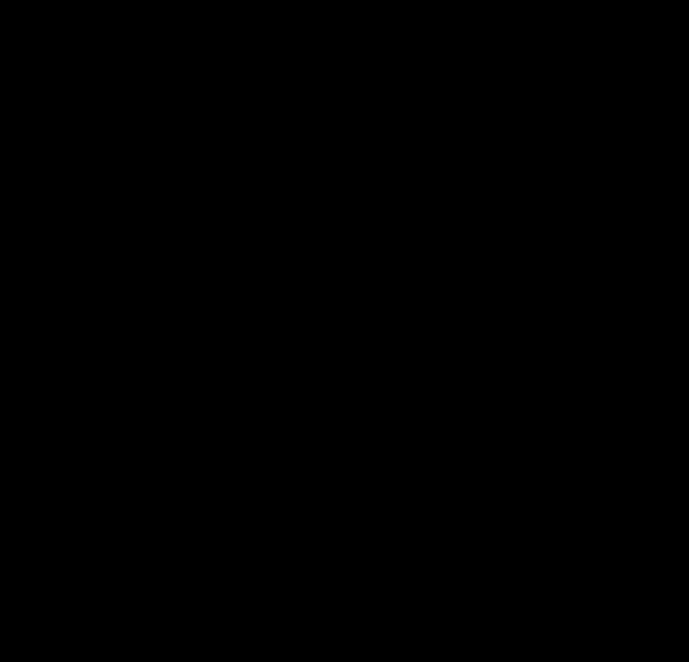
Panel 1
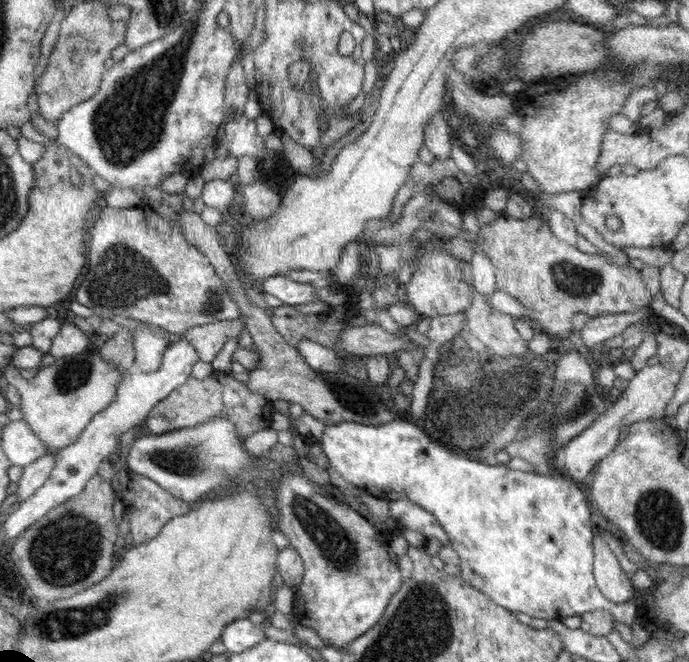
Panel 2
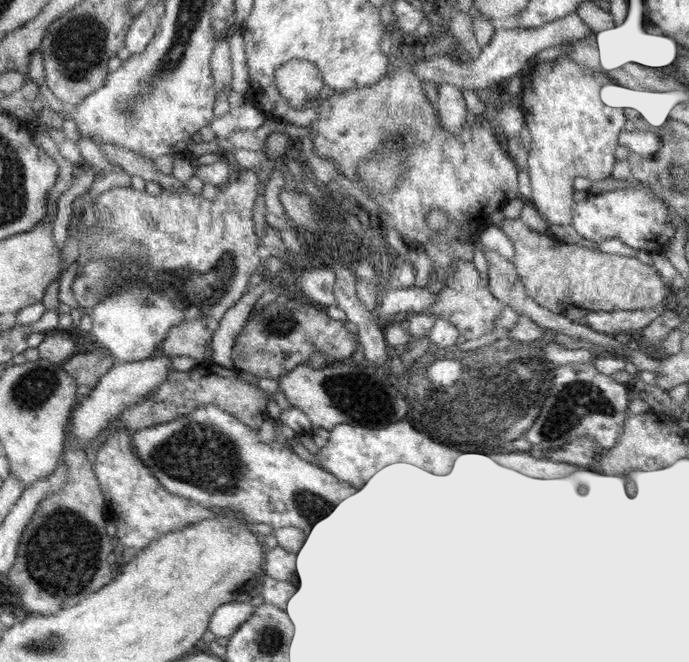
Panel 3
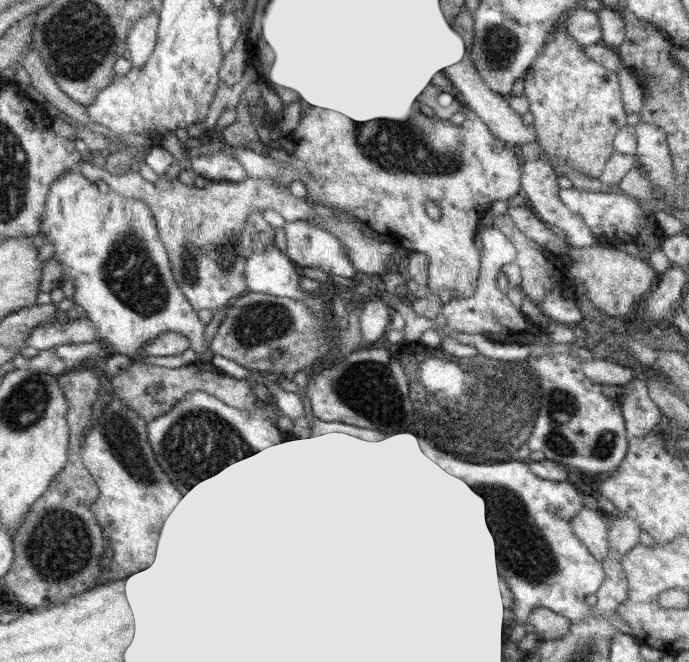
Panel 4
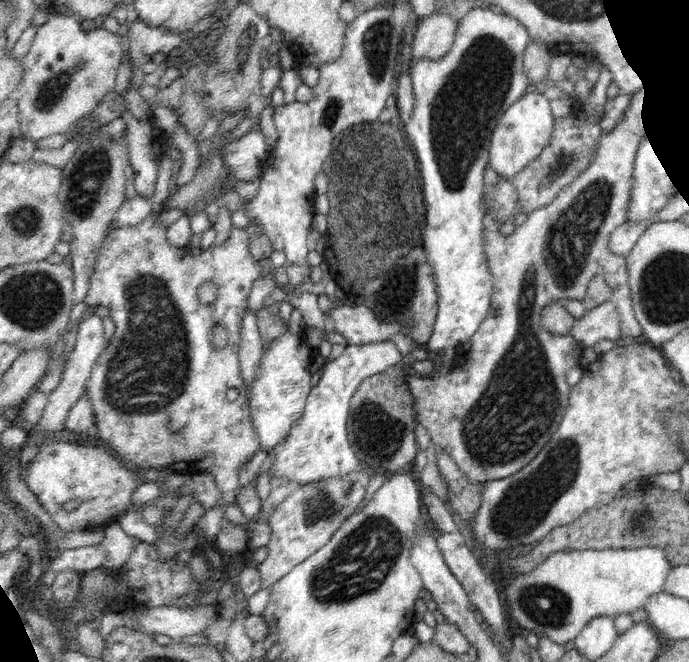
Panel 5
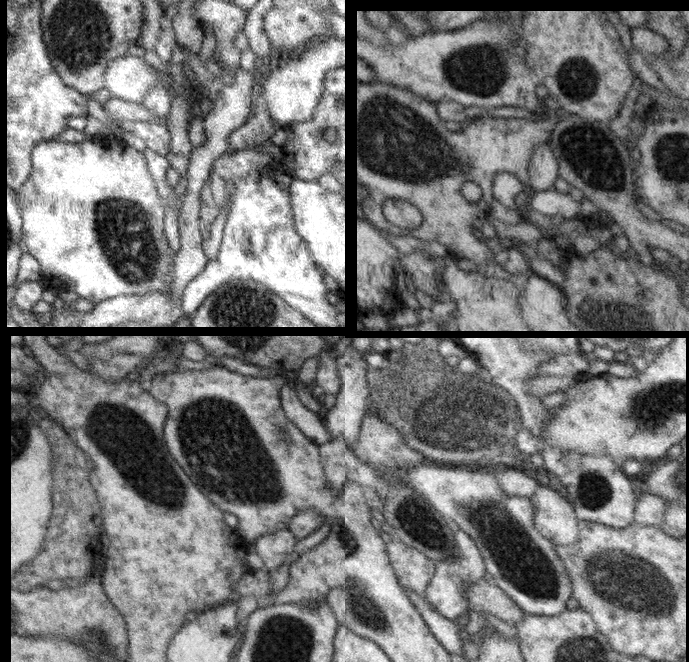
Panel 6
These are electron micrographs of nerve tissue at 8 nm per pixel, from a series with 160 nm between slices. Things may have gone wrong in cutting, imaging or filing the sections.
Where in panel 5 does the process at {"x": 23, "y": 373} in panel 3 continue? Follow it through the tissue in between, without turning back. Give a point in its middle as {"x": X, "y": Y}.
{"x": 557, "y": 597}

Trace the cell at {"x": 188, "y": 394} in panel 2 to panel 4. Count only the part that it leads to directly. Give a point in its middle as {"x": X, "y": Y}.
{"x": 153, "y": 391}

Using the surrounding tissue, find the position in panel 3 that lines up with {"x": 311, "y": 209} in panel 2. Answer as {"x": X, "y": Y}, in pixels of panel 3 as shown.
{"x": 323, "y": 198}

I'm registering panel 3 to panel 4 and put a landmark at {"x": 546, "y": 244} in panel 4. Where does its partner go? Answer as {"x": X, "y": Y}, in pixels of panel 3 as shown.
{"x": 548, "y": 245}

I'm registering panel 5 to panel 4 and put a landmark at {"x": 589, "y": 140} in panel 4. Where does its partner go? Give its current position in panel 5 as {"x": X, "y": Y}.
{"x": 77, "y": 173}

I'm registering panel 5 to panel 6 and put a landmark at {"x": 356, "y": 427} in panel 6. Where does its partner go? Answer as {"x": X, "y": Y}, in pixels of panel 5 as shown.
{"x": 424, "y": 300}

